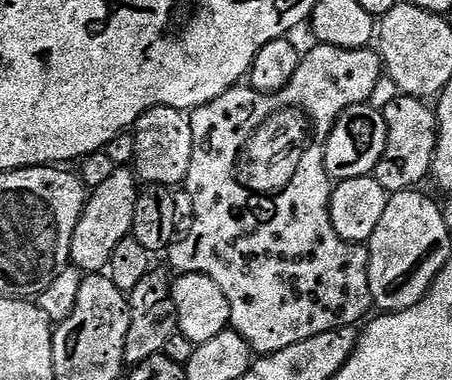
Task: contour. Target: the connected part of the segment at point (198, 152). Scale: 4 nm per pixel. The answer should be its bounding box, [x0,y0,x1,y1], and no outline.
[169,45,385,357]

